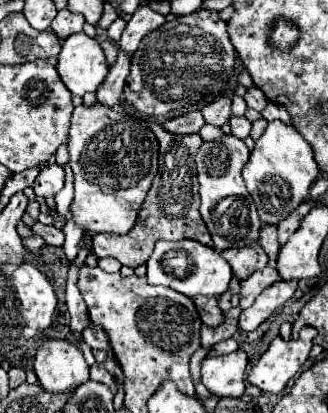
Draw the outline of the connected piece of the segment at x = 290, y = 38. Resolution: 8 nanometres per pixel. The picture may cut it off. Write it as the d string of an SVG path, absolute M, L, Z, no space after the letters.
M277 21L271 33L271 45L289 49L297 41L297 37L299 37L299 29L295 25L291 25L289 21Z

